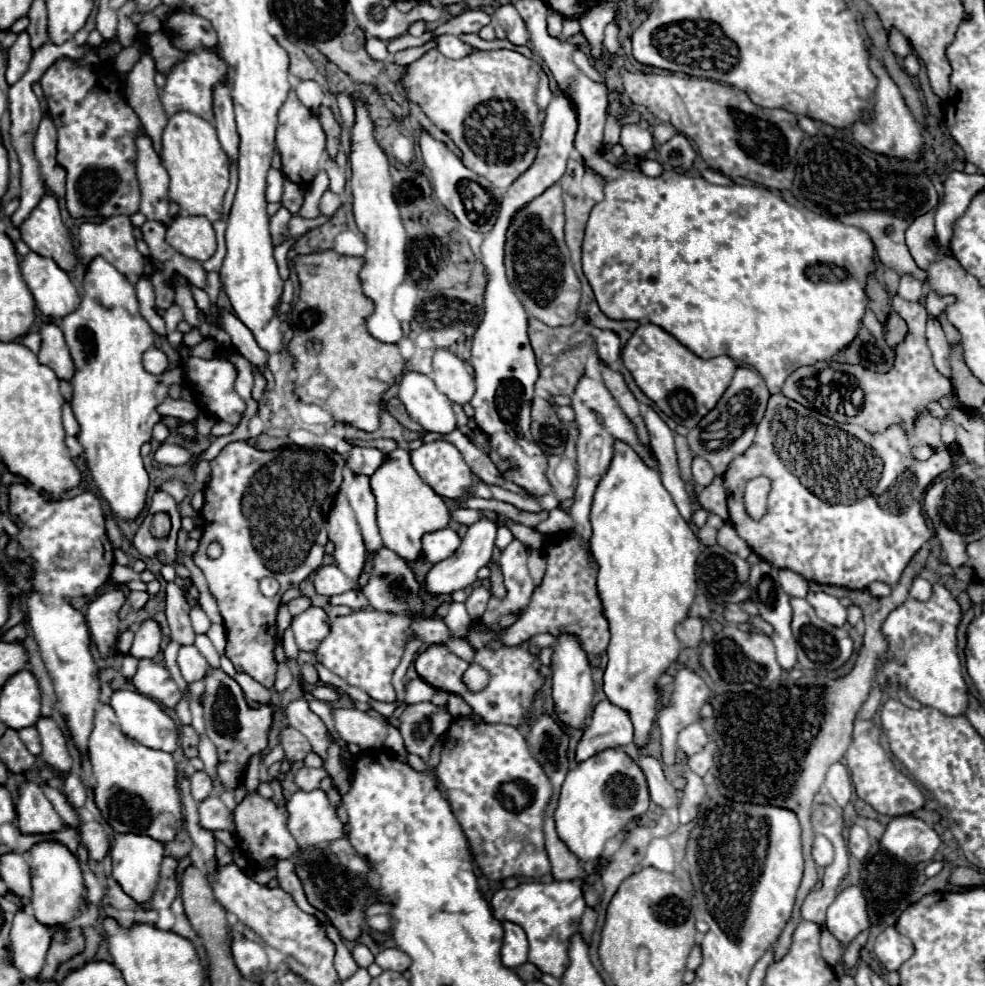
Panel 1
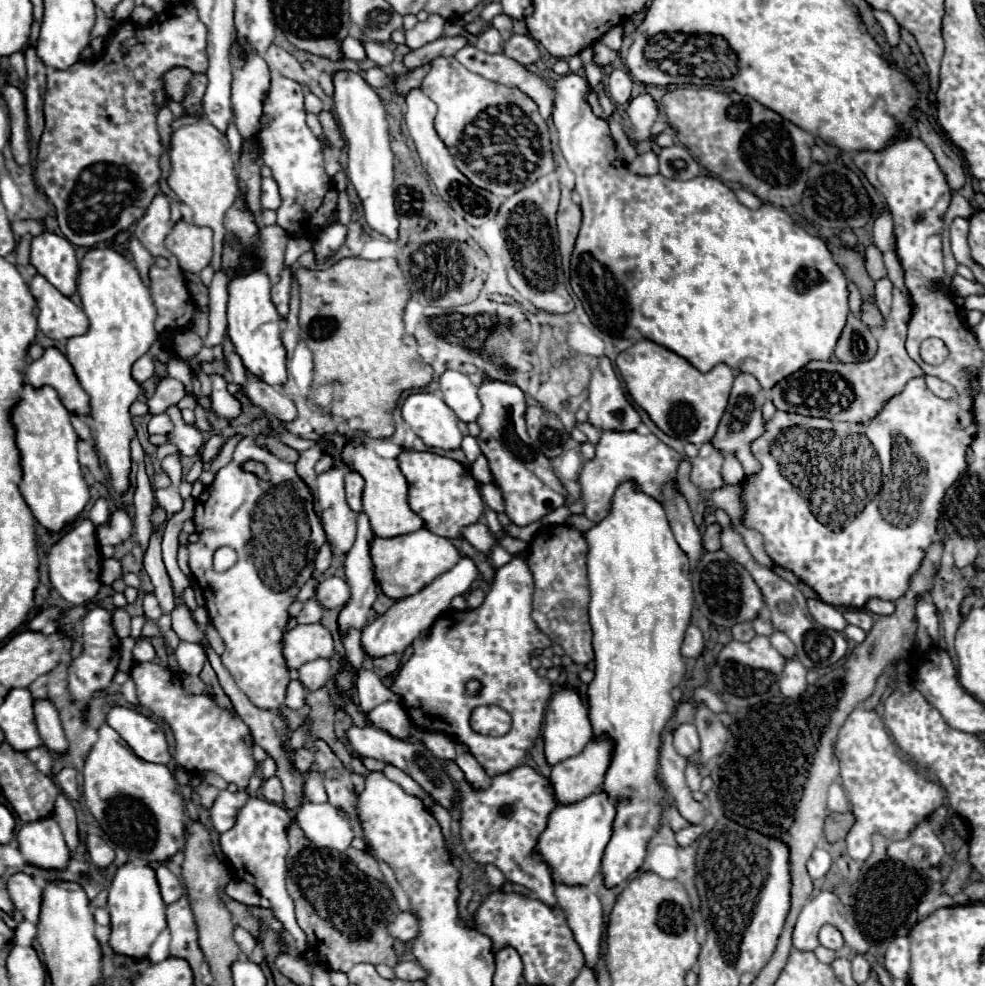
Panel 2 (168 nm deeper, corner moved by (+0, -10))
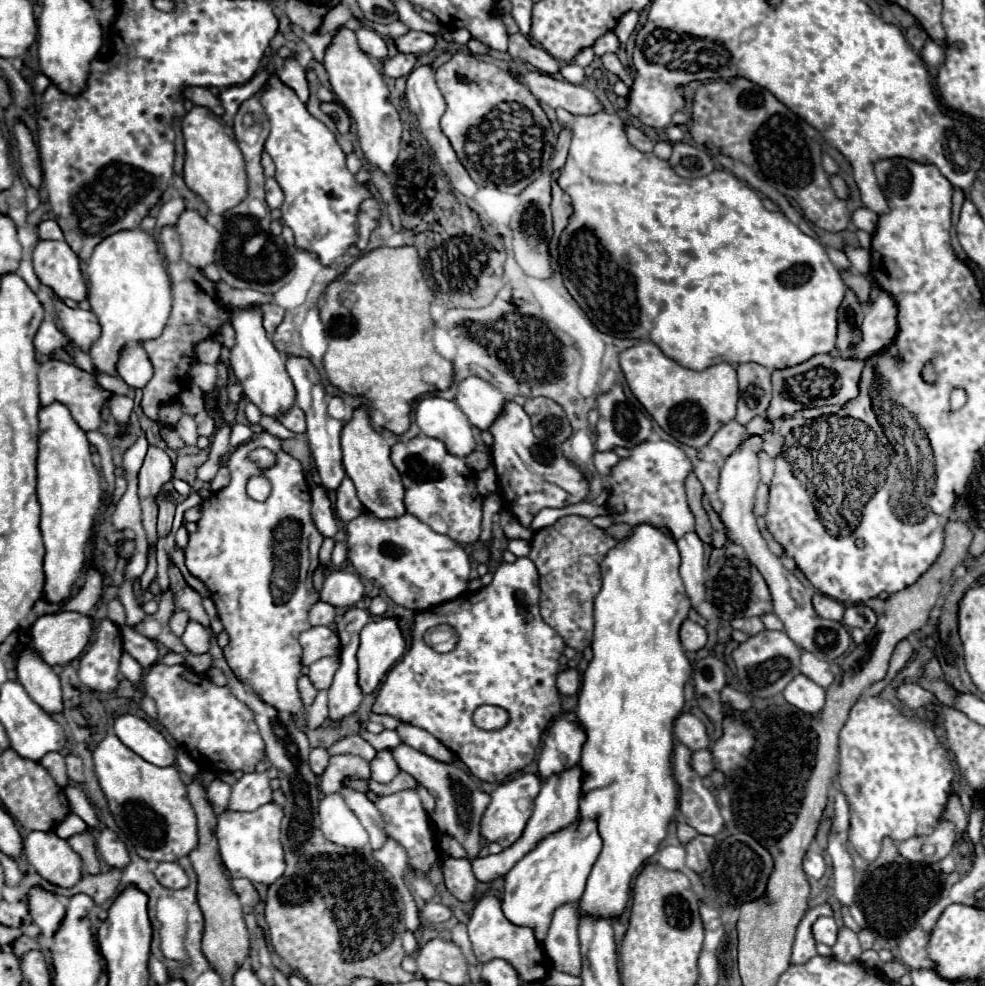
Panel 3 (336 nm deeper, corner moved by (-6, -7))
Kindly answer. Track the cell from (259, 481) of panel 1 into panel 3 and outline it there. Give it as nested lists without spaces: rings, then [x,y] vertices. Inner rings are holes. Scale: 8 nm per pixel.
[[[261,432],[259,436],[241,444],[229,456],[227,468],[231,470],[231,484],[201,502],[203,514],[197,520],[197,530],[189,534],[187,548],[183,550],[185,566],[191,576],[199,578],[211,592],[219,618],[225,626],[225,632],[229,634],[229,644],[223,648],[223,656],[233,674],[239,680],[247,682],[247,690],[255,692],[265,704],[297,716],[303,710],[303,702],[297,690],[297,680],[301,676],[299,634],[311,628],[307,614],[311,606],[319,600],[319,594],[313,588],[309,576],[319,564],[317,552],[323,542],[323,536],[319,534],[311,518],[311,490],[303,476],[299,460],[283,452],[281,440],[271,436],[269,432]],[[255,448],[269,448],[277,458],[275,464],[265,470],[259,468],[253,460],[249,460],[249,452]],[[255,474],[267,476],[273,484],[273,492],[265,502],[255,502],[245,492],[247,480]]]

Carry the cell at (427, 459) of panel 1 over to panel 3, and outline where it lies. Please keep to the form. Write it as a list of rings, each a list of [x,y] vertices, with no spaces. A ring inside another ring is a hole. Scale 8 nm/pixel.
[[[417,436],[405,442],[397,442],[391,448],[393,466],[399,470],[405,486],[405,508],[435,532],[449,536],[459,544],[473,544],[481,532],[481,504],[473,504],[479,498],[473,472],[463,458],[451,456],[441,440],[429,436]]]

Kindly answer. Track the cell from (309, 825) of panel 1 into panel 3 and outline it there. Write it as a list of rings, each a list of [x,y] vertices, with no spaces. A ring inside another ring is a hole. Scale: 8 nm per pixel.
[[[339,792],[321,798],[319,818],[321,832],[327,840],[353,850],[361,850],[369,844],[367,830],[361,826],[359,818],[353,814],[353,810],[347,806],[345,798]]]

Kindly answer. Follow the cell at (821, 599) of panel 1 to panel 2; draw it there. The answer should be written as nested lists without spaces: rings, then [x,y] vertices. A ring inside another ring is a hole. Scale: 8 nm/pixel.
[[[809,599],[807,605],[809,605],[811,617],[819,625],[823,625],[827,629],[833,629],[833,631],[843,631],[845,629],[847,621],[845,621],[845,617],[841,615],[841,611],[837,607],[833,607],[833,605],[829,605],[829,603],[821,601],[821,599]]]

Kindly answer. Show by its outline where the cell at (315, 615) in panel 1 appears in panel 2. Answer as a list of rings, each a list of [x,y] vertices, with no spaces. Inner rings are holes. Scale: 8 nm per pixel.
[[[321,623],[297,625],[283,637],[283,657],[289,669],[321,657],[329,659],[333,657],[333,637]]]

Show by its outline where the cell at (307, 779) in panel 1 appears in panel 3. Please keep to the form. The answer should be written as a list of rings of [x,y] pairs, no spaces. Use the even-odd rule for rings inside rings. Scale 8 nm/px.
[[[353,754],[331,756],[327,770],[319,778],[319,788],[323,794],[337,792],[347,780],[369,780],[369,762]]]

